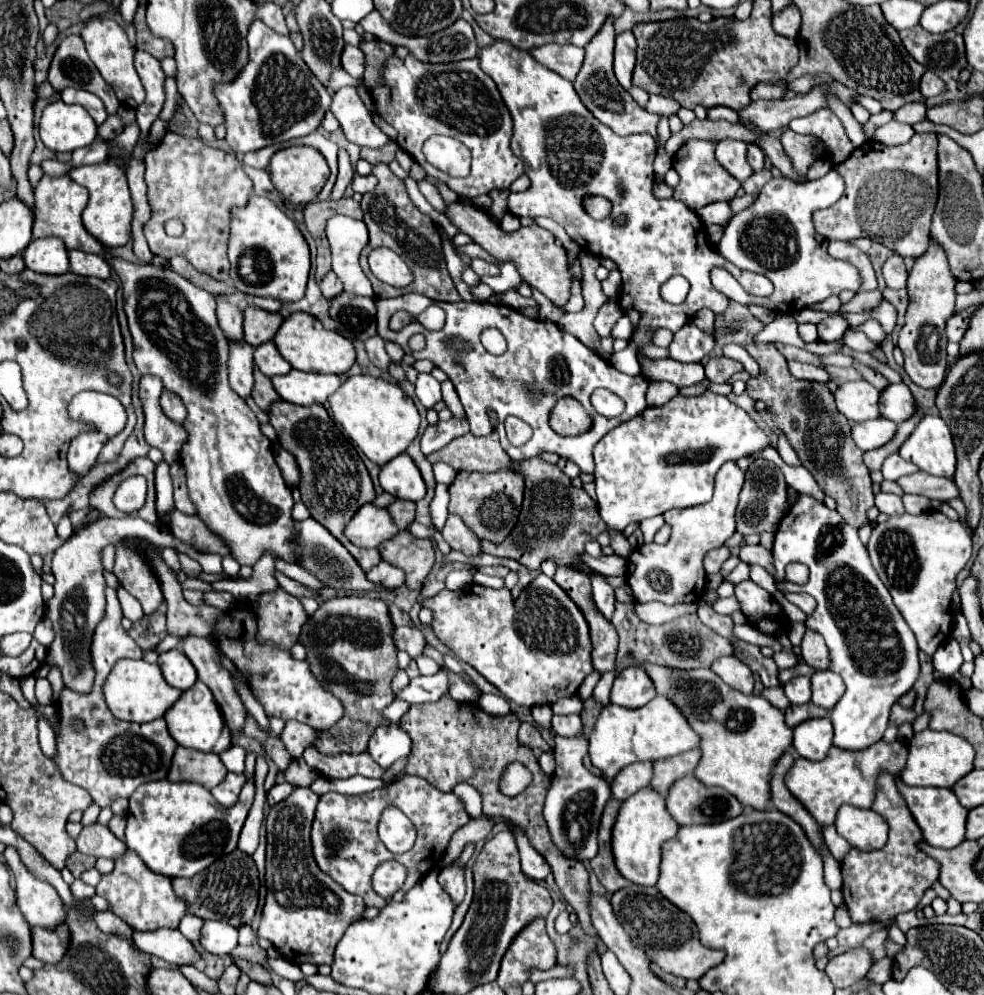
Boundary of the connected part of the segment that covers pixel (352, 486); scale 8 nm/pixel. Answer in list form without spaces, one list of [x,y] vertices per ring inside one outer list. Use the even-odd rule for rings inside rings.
[[[278,401],[270,411],[270,423],[276,423],[278,443],[290,455],[294,455],[302,481],[298,485],[302,493],[302,501],[308,505],[310,515],[322,523],[340,543],[350,551],[350,555],[358,561],[364,573],[368,573],[374,565],[380,563],[378,549],[358,549],[344,537],[346,521],[356,513],[356,509],[364,503],[370,503],[376,493],[370,481],[370,475],[358,457],[356,449],[348,443],[348,439],[338,431],[336,423],[330,419],[324,405],[300,407],[288,401]]]

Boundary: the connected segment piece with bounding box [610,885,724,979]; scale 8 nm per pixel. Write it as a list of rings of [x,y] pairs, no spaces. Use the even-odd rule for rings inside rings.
[[[630,885],[610,895],[610,903],[634,945],[638,945],[638,949],[646,953],[650,963],[654,963],[662,971],[684,979],[700,979],[710,967],[722,963],[724,951],[702,947],[694,921],[678,907],[674,907],[668,899],[664,899],[656,887]]]

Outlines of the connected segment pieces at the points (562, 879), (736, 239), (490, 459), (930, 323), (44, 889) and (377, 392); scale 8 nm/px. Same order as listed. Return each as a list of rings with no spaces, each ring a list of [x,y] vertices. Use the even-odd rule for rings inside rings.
[[[446,693],[436,703],[412,705],[408,713],[400,719],[400,727],[412,737],[412,753],[408,755],[408,765],[404,771],[408,775],[418,775],[426,779],[430,785],[434,785],[440,791],[452,791],[456,783],[468,783],[476,787],[482,797],[484,815],[510,819],[526,833],[530,845],[534,845],[534,849],[552,867],[556,885],[562,897],[566,899],[566,903],[572,905],[572,909],[576,911],[584,931],[596,935],[590,923],[590,913],[586,905],[586,899],[590,893],[588,871],[582,865],[582,861],[570,861],[570,857],[562,857],[562,853],[558,853],[558,849],[554,849],[554,843],[550,841],[550,833],[546,831],[546,821],[542,821],[542,801],[546,799],[546,789],[550,789],[550,777],[540,769],[532,749],[526,749],[518,743],[516,735],[518,735],[520,719],[514,713],[508,713],[506,717],[488,715],[478,705],[454,701]],[[514,761],[530,769],[532,783],[518,797],[506,797],[504,793],[498,793],[498,781],[506,765]]]
[[[832,167],[824,177],[808,183],[794,183],[790,179],[770,179],[762,187],[758,199],[744,209],[740,215],[734,215],[724,229],[724,237],[718,243],[718,251],[730,263],[738,265],[744,271],[762,273],[774,283],[774,293],[770,297],[758,299],[746,295],[742,287],[718,287],[728,299],[742,305],[762,305],[774,313],[800,311],[822,303],[830,295],[838,295],[844,289],[858,291],[860,275],[846,263],[832,259],[826,247],[818,241],[812,213],[834,205],[844,193],[844,181],[836,167]]]
[[[466,433],[462,437],[456,437],[440,451],[428,455],[428,459],[430,463],[444,461],[456,471],[498,471],[502,467],[512,467],[514,463],[502,451],[496,433],[486,437],[474,437],[472,433]]]
[[[930,241],[930,249],[916,259],[912,273],[908,275],[908,297],[910,305],[906,311],[904,327],[900,329],[898,347],[904,353],[904,371],[908,377],[924,387],[936,389],[942,385],[946,377],[946,321],[954,315],[954,299],[956,299],[956,277],[948,269],[948,261],[944,251]]]
[[[14,847],[4,851],[6,865],[16,877],[16,905],[32,927],[56,929],[66,921],[66,907],[56,889],[28,873]]]
[[[354,375],[328,399],[334,421],[356,443],[356,447],[380,467],[402,455],[414,441],[420,427],[420,415],[414,401],[404,395],[396,383],[374,379],[370,375]]]

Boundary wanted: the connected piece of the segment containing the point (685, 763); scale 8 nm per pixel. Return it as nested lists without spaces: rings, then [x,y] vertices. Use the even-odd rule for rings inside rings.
[[[690,749],[686,753],[668,757],[666,761],[654,761],[650,787],[660,795],[664,795],[676,779],[686,777],[694,771],[694,767],[698,765],[698,759],[700,759],[700,749]]]

